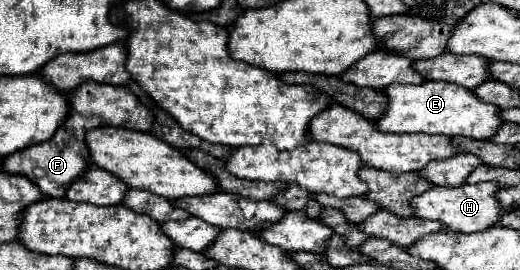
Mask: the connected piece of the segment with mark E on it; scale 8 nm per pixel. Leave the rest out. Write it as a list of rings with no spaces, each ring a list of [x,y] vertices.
[[[426,81],[422,85],[392,85],[386,87],[388,107],[376,121],[376,127],[386,133],[428,133],[428,135],[466,135],[474,139],[490,139],[498,133],[504,119],[500,109],[484,103],[472,89],[446,81]]]

